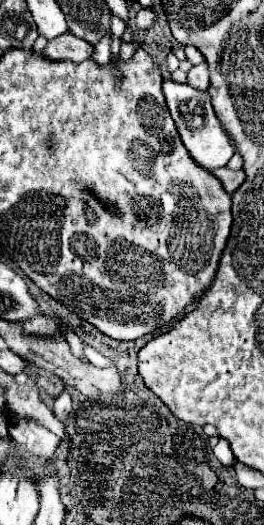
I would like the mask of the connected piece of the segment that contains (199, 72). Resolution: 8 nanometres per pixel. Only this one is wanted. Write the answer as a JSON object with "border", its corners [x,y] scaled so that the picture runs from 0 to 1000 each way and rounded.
{"border":[[[780,118],[750,122],[750,126],[727,126],[712,133],[712,160],[742,171],[788,171],[788,126]]]}

